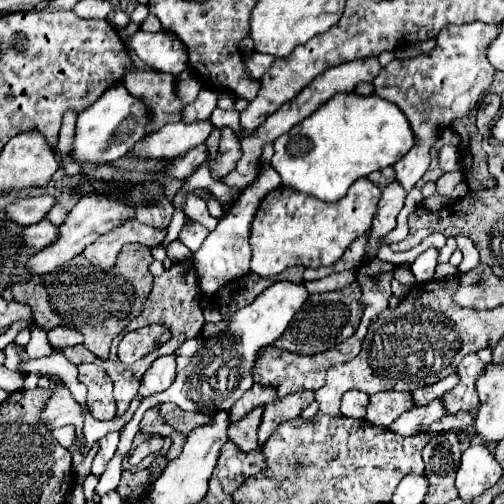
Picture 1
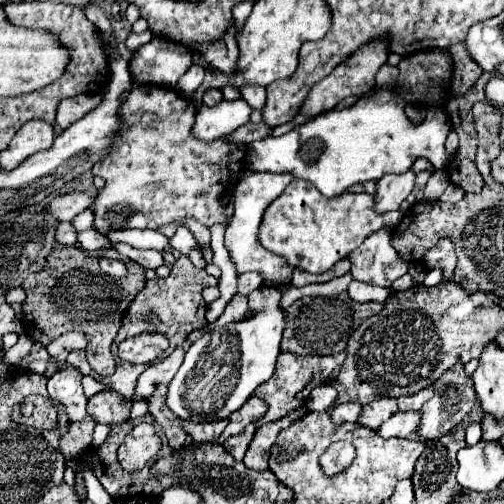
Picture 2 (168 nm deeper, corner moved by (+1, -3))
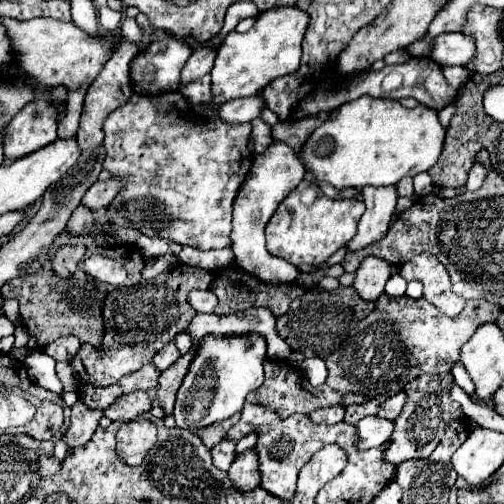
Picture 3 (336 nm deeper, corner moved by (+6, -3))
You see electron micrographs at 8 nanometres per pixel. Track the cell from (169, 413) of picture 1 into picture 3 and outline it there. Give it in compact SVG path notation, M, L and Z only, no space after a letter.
M234 415L234 417L226 419L226 421L222 421L222 423L214 423L214 425L210 425L210 427L202 427L202 429L196 431L196 435L202 439L202 443L204 443L208 449L212 449L216 443L220 443L220 441L226 437L228 429L230 429L234 423L238 423L238 419L240 419L240 415Z

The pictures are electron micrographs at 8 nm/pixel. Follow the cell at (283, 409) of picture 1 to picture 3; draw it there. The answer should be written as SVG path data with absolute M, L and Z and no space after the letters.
M254 449L244 451L242 455L236 457L232 467L228 469L230 479L234 481L234 489L240 491L252 491L254 487L260 485L260 475L258 475L258 455Z

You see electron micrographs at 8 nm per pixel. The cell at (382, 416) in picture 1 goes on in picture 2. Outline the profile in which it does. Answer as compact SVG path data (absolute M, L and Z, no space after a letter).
M377 399L377 401L371 401L363 407L357 423L369 427L369 429L379 429L379 423L387 421L393 413L397 411L397 399Z

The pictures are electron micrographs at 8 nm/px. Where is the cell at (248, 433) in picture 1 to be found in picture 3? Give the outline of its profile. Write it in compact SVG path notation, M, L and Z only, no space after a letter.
M224 439L224 441L220 441L220 443L212 449L212 461L214 461L214 465L216 465L218 469L224 469L224 471L230 469L232 461L236 459L234 447L236 447L236 441Z

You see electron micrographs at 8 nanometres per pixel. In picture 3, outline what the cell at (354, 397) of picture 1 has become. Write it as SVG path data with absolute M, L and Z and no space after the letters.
M334 405L334 407L324 407L324 409L316 409L310 413L310 419L314 423L322 423L322 425L332 425L332 423L340 423L344 419L344 407L342 405Z

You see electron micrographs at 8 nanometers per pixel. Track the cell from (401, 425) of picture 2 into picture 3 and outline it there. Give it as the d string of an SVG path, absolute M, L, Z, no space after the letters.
M366 417L358 425L358 449L372 449L382 447L390 441L390 435L394 433L394 421L382 419L382 417Z

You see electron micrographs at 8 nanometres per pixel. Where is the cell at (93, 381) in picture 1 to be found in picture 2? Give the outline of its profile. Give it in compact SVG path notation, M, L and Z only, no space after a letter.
M103 391L89 399L87 413L95 415L97 423L123 423L129 419L131 413L131 401L125 401L123 395L115 391Z

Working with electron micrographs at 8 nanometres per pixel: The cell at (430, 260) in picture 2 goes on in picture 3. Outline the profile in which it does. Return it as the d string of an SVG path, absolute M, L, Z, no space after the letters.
M420 253L400 265L400 275L410 279L420 279L424 283L424 299L436 305L444 315L456 317L464 309L464 299L456 297L450 289L450 275L446 267L432 253Z

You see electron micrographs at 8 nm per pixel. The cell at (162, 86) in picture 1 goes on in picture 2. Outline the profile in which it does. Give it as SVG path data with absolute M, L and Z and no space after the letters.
M133 85L129 97L123 101L123 107L119 109L121 115L121 125L119 125L119 137L115 139L113 147L109 149L109 153L93 165L93 175L105 177L105 187L99 191L97 199L95 199L95 229L99 233L107 233L109 229L161 229L163 225L175 225L181 227L185 225L187 219L197 219L199 223L203 223L205 227L213 227L215 223L223 223L225 221L225 203L223 197L227 193L229 187L233 187L239 177L243 175L243 171L247 169L247 145L231 145L227 143L227 139L215 139L215 141L201 141L197 137L193 137L193 123L195 123L195 109L191 105L189 99L181 97L179 93L171 91L171 89L163 89L163 87L137 87Z

